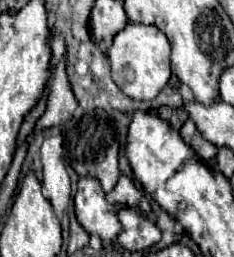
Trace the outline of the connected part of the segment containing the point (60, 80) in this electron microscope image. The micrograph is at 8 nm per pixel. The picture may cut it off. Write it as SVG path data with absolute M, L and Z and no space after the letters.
M61 60L61 64L57 66L57 70L53 74L53 80L51 80L51 94L49 94L49 100L47 100L47 110L39 118L35 130L49 128L49 126L61 124L65 120L71 120L75 108L77 108L77 100L71 92L71 86L67 84L65 60Z

